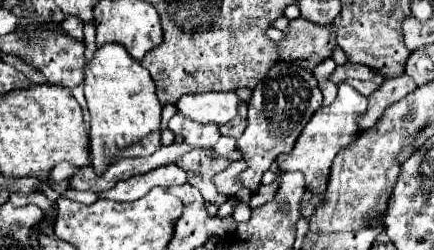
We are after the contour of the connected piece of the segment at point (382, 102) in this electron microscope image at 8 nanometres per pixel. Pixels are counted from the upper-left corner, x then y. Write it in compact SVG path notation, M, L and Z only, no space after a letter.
M406 74L386 80L372 96L368 96L368 110L358 120L358 128L366 130L366 126L374 126L374 122L382 116L382 110L386 110L386 106L402 100L406 94L414 92L416 88L418 88L416 82L406 82Z

